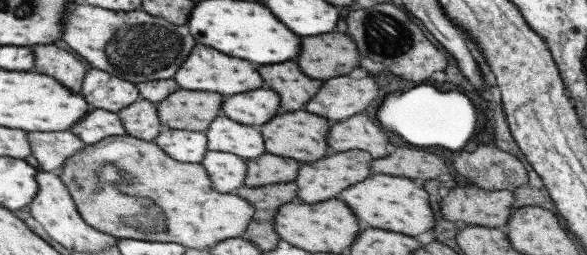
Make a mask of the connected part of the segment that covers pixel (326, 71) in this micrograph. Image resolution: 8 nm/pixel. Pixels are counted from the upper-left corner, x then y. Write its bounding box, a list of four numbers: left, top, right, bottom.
[296,33,358,79]

